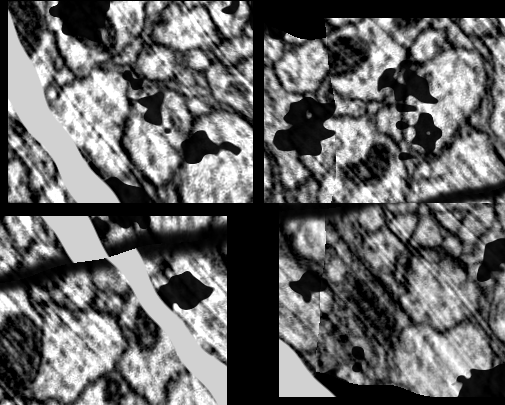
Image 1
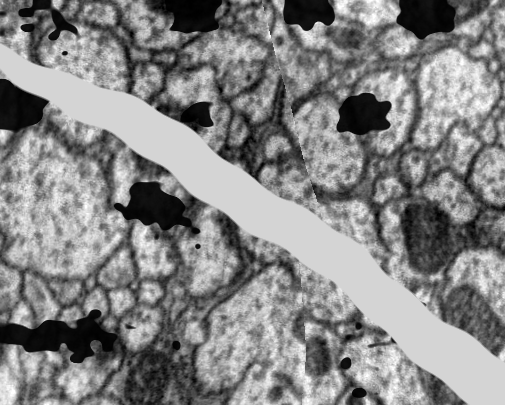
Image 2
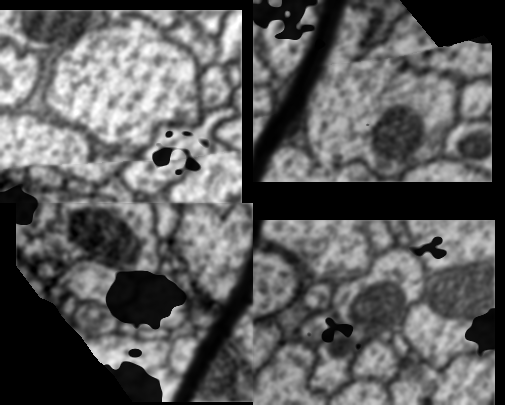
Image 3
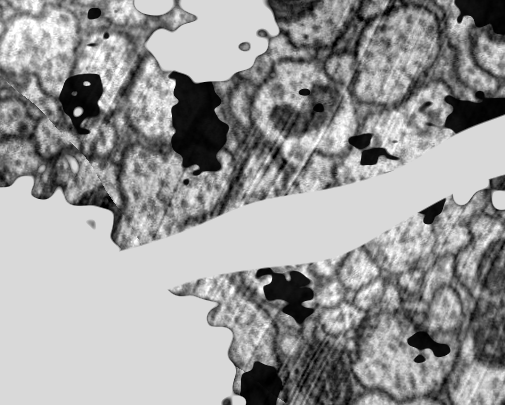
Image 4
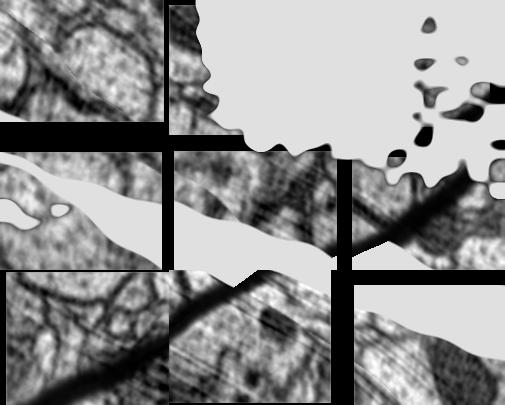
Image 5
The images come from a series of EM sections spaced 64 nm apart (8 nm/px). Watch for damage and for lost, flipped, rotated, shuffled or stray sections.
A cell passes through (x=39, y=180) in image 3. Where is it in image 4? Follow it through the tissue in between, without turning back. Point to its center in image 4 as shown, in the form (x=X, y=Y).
(x=381, y=1)

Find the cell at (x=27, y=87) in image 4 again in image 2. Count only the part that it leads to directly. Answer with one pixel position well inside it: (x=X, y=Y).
(x=457, y=152)

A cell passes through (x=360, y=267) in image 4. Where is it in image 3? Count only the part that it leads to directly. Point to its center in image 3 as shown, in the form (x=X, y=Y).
(x=216, y=90)

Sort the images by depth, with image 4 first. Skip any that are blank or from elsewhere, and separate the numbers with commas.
4, 1, 2, 5, 3

